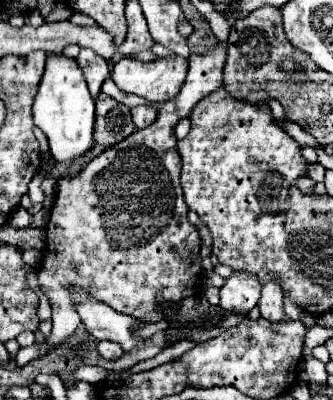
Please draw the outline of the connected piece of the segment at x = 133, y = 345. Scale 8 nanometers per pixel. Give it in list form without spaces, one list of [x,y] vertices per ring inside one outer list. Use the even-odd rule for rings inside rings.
[[[74,289],[74,303],[90,335],[94,335],[98,341],[114,341],[126,353],[132,349],[142,349],[146,343],[144,339],[150,339],[160,329],[158,323],[144,323],[130,315],[118,313],[110,305],[90,299],[80,289]]]

